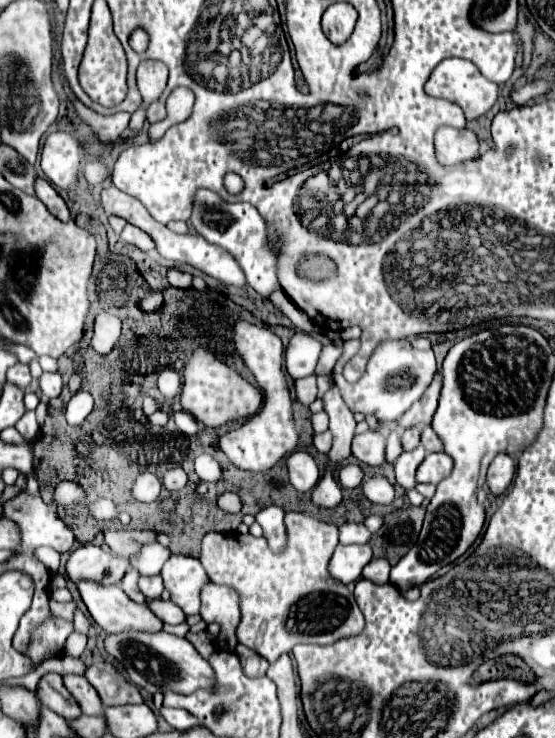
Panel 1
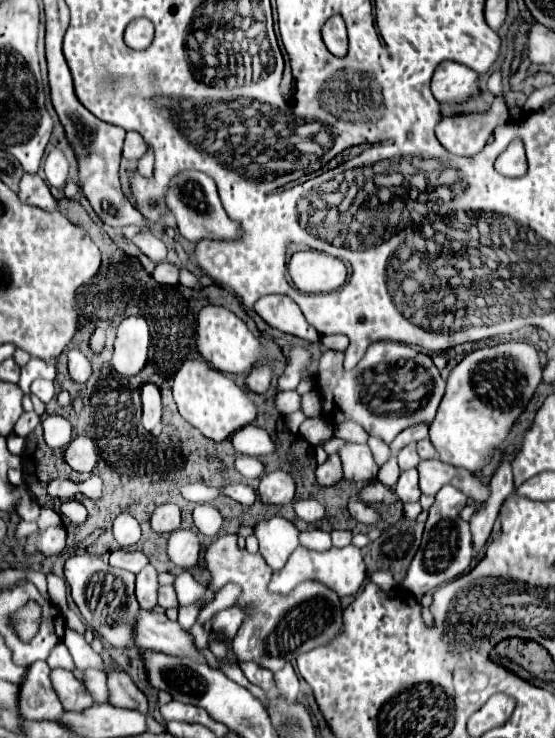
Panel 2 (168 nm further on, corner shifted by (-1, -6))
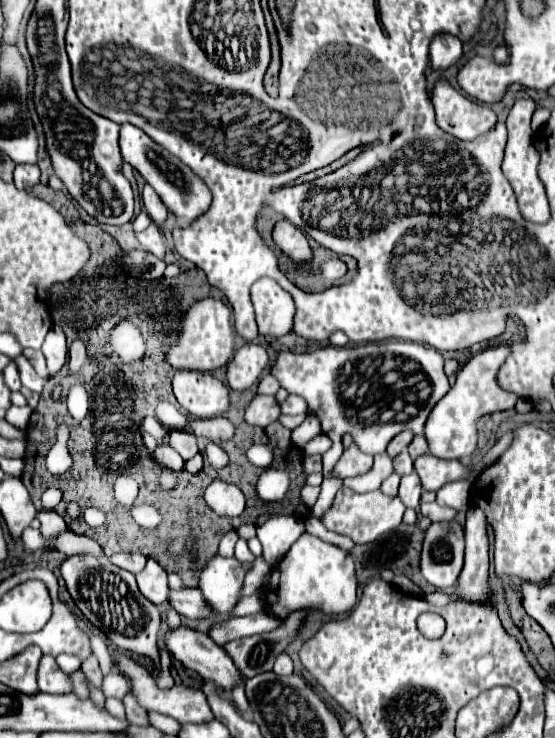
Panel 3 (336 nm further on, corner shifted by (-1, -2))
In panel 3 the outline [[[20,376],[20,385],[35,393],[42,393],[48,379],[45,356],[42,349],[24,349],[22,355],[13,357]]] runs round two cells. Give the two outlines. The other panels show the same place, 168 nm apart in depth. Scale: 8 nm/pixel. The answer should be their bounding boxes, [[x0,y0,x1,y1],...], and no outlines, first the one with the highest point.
[[22,349,48,380],[12,355,46,393]]

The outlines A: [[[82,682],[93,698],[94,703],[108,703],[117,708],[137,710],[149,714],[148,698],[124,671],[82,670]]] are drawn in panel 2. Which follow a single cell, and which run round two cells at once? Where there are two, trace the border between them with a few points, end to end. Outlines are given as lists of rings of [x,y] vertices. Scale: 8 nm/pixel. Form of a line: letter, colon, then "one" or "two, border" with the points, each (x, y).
A: two, border (107, 670), (105, 682), (108, 702)

